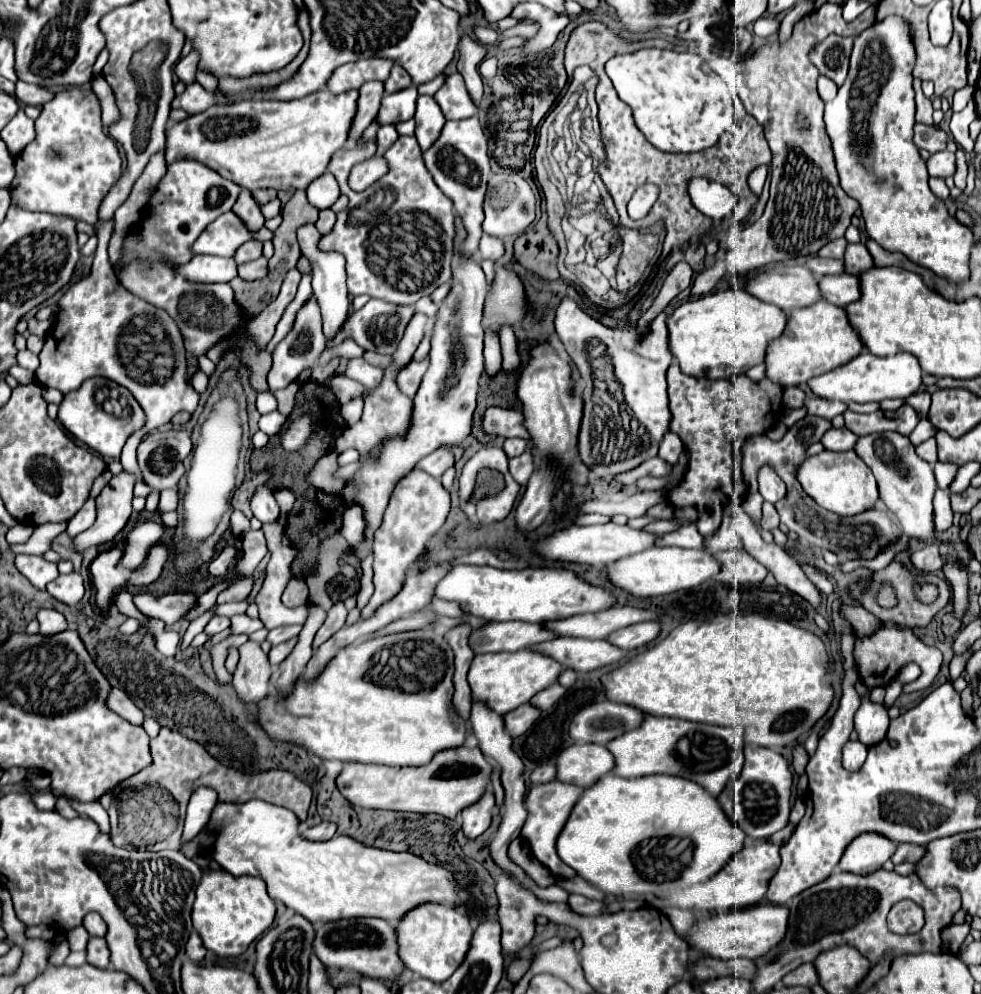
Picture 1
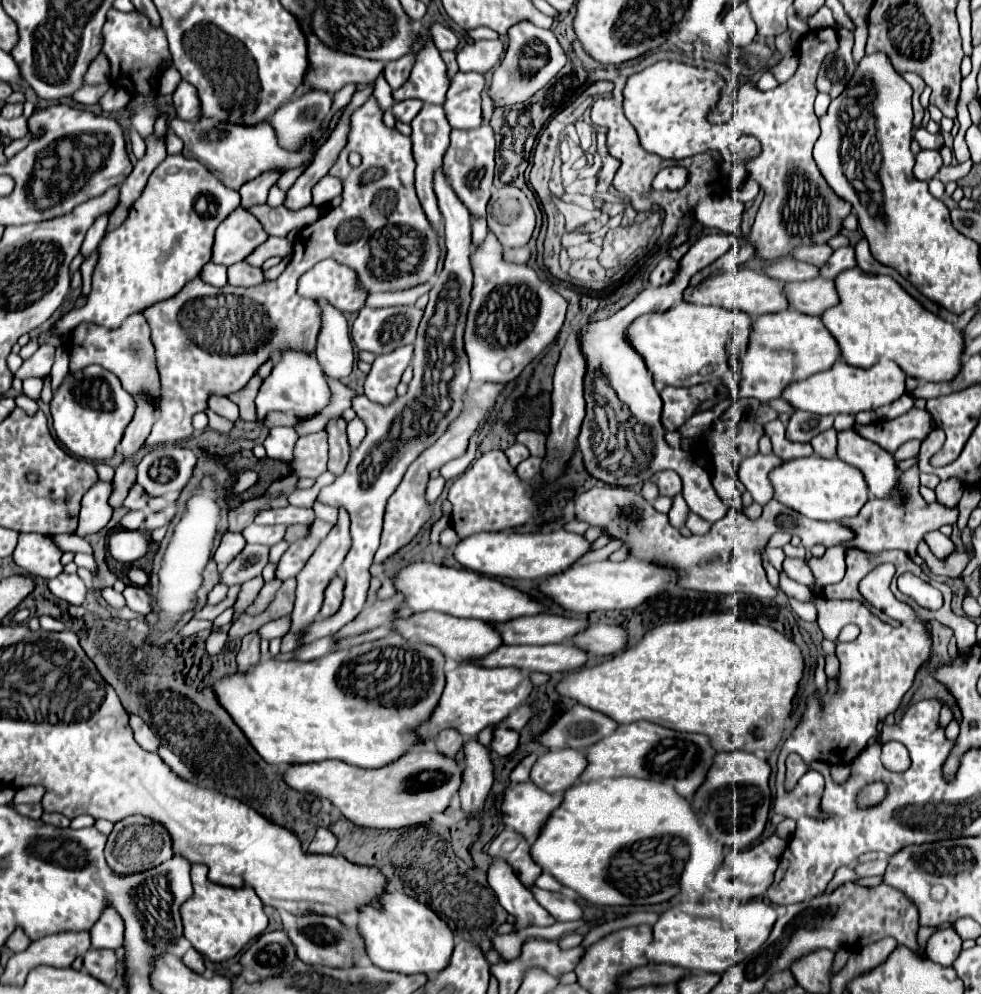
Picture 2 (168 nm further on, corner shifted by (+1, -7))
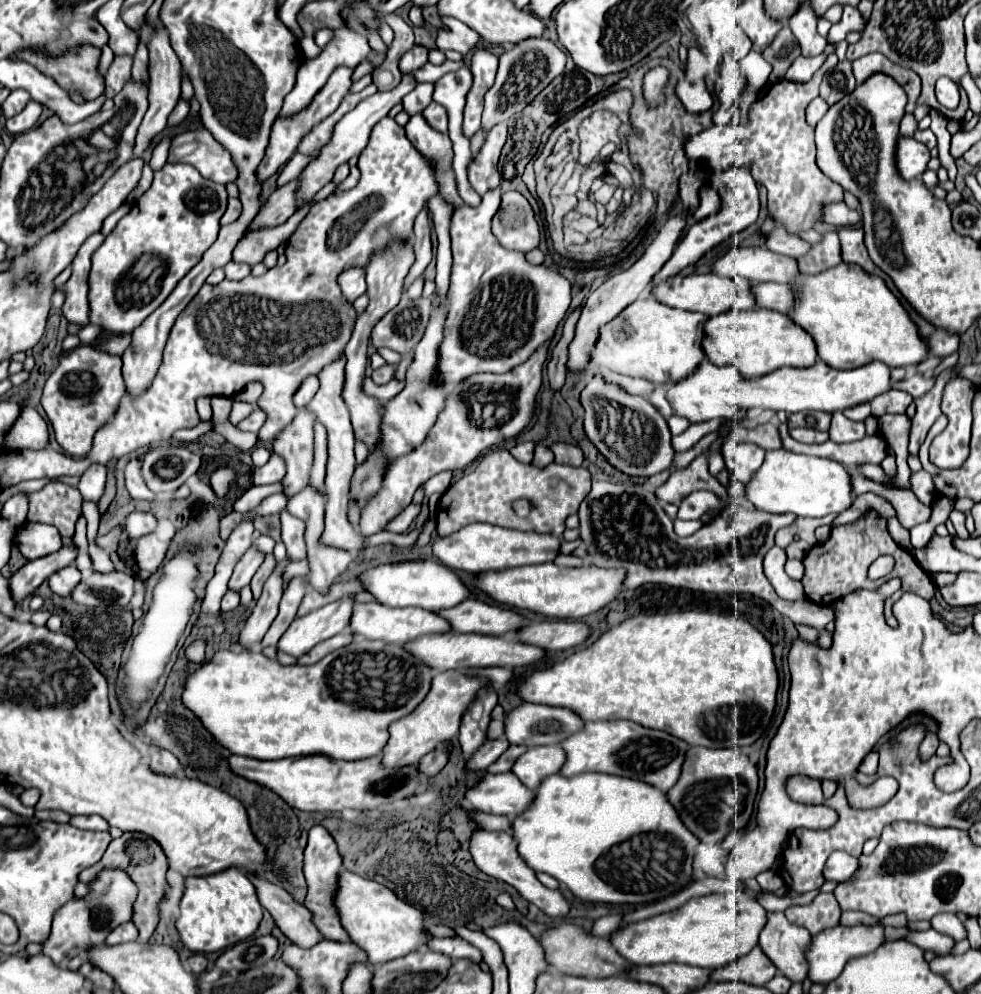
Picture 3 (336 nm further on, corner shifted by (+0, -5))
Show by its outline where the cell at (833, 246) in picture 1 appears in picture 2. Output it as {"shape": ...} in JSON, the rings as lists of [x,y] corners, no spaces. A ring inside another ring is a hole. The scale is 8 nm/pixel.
{"shape":[[[820,244],[820,246],[810,246],[810,248],[798,248],[798,252],[792,252],[792,256],[802,262],[810,262],[814,266],[822,266],[828,262],[832,252],[834,250],[828,244]]]}

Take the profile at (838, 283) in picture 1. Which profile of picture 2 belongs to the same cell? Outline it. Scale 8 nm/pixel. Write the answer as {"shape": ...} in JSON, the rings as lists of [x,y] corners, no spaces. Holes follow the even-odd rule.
{"shape":[[[814,278],[806,282],[790,282],[786,284],[786,296],[790,298],[790,306],[804,314],[824,314],[828,308],[838,304],[838,292],[832,280]]]}

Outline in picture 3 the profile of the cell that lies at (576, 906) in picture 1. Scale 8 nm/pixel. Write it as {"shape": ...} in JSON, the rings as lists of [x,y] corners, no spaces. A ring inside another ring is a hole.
{"shape":[[[475,830],[471,834],[471,842],[469,842],[469,852],[477,864],[479,870],[483,870],[485,874],[503,880],[511,886],[515,886],[519,890],[519,894],[529,900],[531,904],[535,904],[537,908],[541,908],[545,914],[549,916],[565,916],[569,912],[569,904],[565,902],[565,898],[561,896],[559,890],[549,890],[545,888],[537,878],[535,872],[529,870],[529,866],[523,862],[523,858],[519,858],[517,850],[515,850],[515,840],[509,832],[489,832],[489,830]]]}

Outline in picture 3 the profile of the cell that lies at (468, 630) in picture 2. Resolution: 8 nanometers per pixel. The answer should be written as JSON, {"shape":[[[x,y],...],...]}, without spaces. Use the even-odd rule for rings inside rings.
{"shape":[[[355,602],[353,614],[349,620],[349,628],[357,636],[365,636],[371,640],[383,640],[389,644],[405,644],[411,638],[419,638],[423,634],[437,634],[437,632],[449,632],[451,630],[451,626],[447,626],[447,622],[443,622],[443,618],[439,618],[431,610],[419,610],[413,606],[389,608],[389,606],[379,606],[375,602],[365,602],[365,604]]]}

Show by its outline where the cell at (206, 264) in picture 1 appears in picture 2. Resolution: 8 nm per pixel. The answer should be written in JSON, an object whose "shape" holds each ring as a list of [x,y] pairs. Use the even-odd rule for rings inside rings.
{"shape":[[[208,262],[208,264],[204,264],[204,268],[202,268],[202,274],[200,274],[200,278],[206,282],[206,284],[210,284],[210,286],[226,286],[228,284],[228,276],[226,276],[226,266],[222,266],[222,264],[214,264],[214,262]]]}

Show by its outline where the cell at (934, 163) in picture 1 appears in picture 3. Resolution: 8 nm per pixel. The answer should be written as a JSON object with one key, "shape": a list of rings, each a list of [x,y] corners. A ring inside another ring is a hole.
{"shape":[[[899,136],[897,148],[895,148],[895,166],[903,180],[913,180],[913,178],[921,176],[923,170],[927,170],[929,158],[931,158],[931,154],[929,154],[927,146],[923,146],[915,138]]]}

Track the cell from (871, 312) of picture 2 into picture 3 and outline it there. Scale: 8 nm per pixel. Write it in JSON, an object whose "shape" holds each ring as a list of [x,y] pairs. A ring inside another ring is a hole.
{"shape":[[[841,262],[819,274],[799,274],[789,284],[795,290],[795,306],[787,316],[813,338],[817,346],[817,356],[819,360],[827,362],[827,366],[837,370],[851,370],[871,360],[881,360],[889,368],[897,368],[897,366],[915,366],[927,356],[927,350],[923,350],[923,342],[919,342],[917,328],[907,316],[901,302],[885,286],[883,278],[867,274],[861,266]]]}

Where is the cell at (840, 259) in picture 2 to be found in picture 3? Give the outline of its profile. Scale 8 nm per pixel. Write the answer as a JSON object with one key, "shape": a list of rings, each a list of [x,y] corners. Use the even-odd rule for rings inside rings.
{"shape":[[[835,232],[823,234],[821,240],[811,244],[811,250],[797,260],[799,272],[803,274],[819,274],[831,266],[837,266],[839,262],[839,238]]]}

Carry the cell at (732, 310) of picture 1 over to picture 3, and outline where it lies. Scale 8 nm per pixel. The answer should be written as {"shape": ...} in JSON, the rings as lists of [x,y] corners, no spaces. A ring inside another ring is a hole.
{"shape":[[[641,296],[611,322],[599,328],[589,362],[611,372],[645,378],[653,384],[675,382],[675,378],[683,378],[683,374],[689,374],[691,368],[705,360],[703,350],[695,346],[695,338],[699,338],[699,322],[703,322],[703,318],[707,316],[675,310],[655,302],[653,298]]]}

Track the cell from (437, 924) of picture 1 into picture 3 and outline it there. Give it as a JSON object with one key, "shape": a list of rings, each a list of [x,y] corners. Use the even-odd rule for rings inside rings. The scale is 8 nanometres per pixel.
{"shape":[[[345,868],[339,872],[337,882],[339,886],[333,896],[333,906],[339,914],[339,922],[349,934],[351,942],[367,952],[371,964],[383,964],[401,958],[419,950],[427,942],[423,914],[407,902],[399,900],[389,888],[377,884],[375,880],[357,876]]]}

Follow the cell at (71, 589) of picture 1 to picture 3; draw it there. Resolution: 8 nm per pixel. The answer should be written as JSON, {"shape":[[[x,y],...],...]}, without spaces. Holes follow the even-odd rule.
{"shape":[[[65,566],[65,568],[57,570],[55,574],[51,574],[47,582],[55,594],[69,596],[73,586],[79,584],[79,580],[81,580],[81,572],[75,566]]]}

